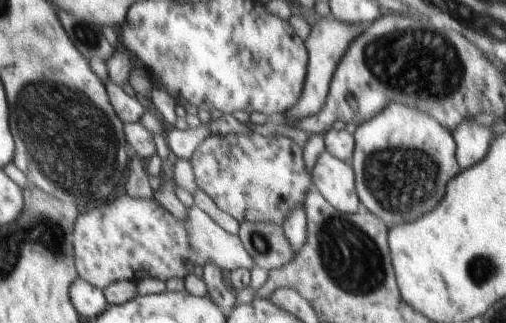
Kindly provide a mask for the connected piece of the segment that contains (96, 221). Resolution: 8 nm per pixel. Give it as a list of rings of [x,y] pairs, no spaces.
[[[120,196],[96,210],[86,212],[77,221],[75,250],[78,258],[78,271],[81,278],[88,280],[100,289],[110,287],[114,282],[128,280],[142,281],[156,278],[166,283],[170,278],[185,281],[189,276],[186,264],[203,266],[214,262],[221,270],[232,268],[252,270],[256,264],[246,251],[238,234],[220,228],[212,218],[199,207],[187,208],[188,218],[180,220],[155,199],[144,200]]]

